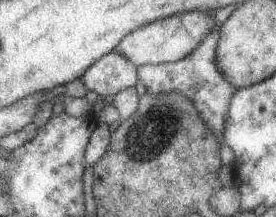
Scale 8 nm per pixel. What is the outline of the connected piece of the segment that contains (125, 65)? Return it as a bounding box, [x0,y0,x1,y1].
[80,50,138,98]

